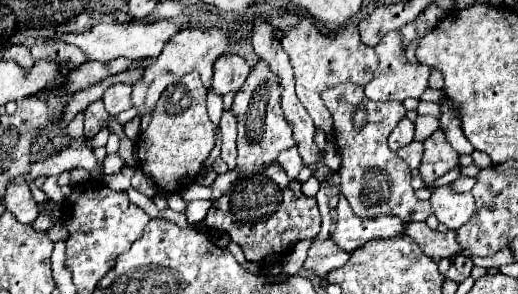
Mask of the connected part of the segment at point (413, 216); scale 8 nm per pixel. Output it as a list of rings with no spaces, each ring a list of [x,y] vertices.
[[[341,84],[321,94],[325,106],[333,116],[335,144],[341,156],[341,194],[349,200],[353,212],[361,218],[377,218],[381,214],[397,216],[401,220],[425,222],[433,210],[427,200],[417,200],[411,188],[411,170],[395,152],[387,148],[387,136],[405,116],[401,102],[373,102],[367,100],[363,88]]]

